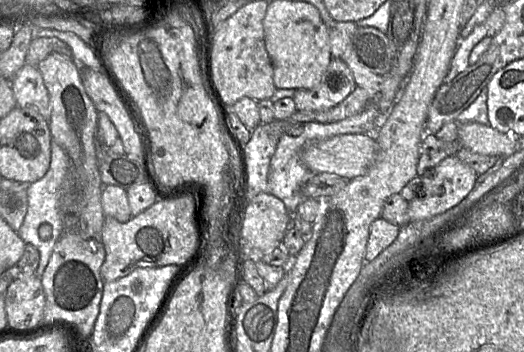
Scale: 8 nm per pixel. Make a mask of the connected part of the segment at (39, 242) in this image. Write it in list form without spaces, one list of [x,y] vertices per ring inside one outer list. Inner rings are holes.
[[[53,139],[51,140],[50,150],[50,164],[47,172],[41,179],[29,184],[26,189],[28,199],[27,212],[21,227],[16,232],[25,243],[33,245],[39,252],[39,264],[35,271],[38,277],[42,277],[57,240],[65,232],[63,216],[60,211],[60,189],[71,167],[71,160]],[[43,223],[50,224],[52,227],[51,237],[47,240],[42,240],[38,234],[39,226]]]

